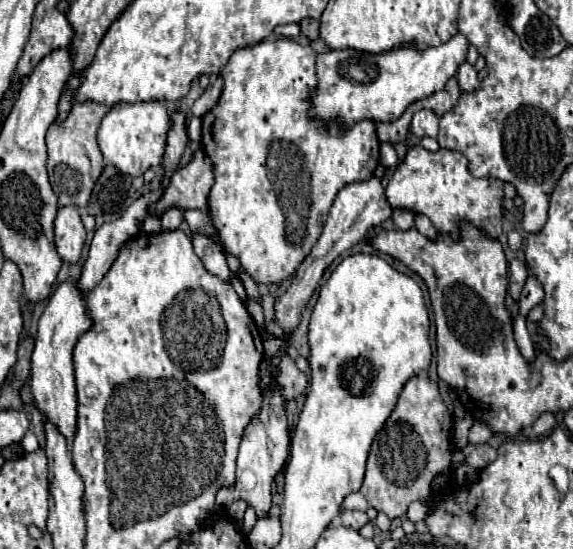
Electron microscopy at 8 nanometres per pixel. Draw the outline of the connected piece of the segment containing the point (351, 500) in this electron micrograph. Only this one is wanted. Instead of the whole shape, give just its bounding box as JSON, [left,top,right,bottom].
[343,493,369,511]

